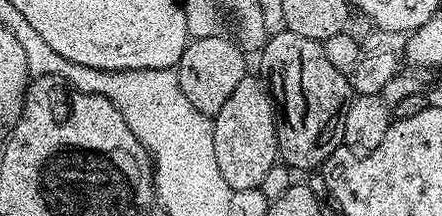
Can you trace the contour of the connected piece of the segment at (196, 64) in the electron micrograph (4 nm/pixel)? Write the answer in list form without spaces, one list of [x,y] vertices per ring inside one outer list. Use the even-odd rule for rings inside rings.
[[[217,34],[199,40],[191,39],[187,43],[180,62],[176,65],[180,90],[184,90],[184,98],[196,106],[208,117],[213,117],[228,102],[232,90],[236,90],[240,78],[248,75],[246,68],[247,53],[243,51],[241,43],[237,39],[229,40],[223,34]]]

